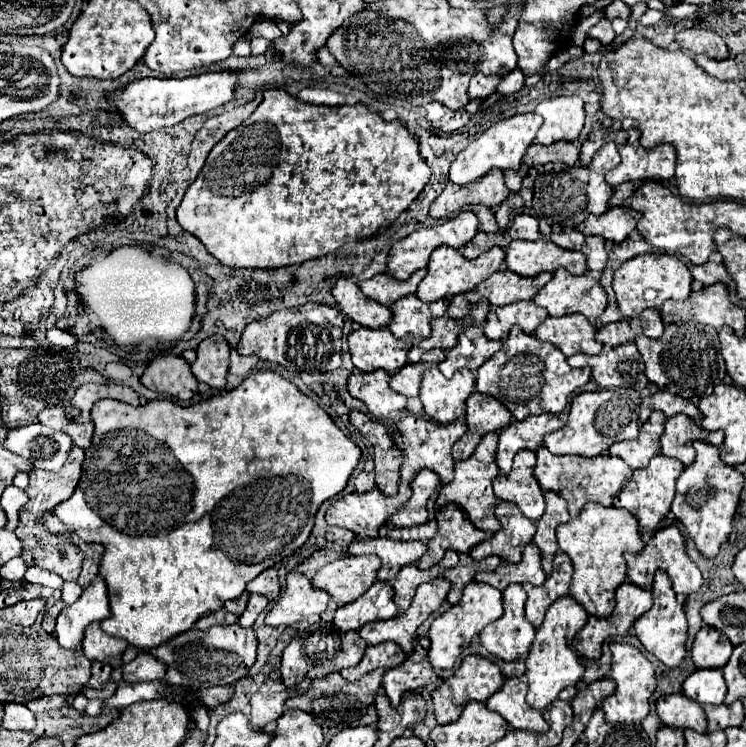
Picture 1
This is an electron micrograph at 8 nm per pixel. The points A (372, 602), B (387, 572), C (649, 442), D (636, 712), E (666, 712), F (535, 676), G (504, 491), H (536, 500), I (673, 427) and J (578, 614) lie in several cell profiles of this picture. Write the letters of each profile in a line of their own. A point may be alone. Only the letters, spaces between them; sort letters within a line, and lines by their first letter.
A
B
C
D
E
F J
G H
I

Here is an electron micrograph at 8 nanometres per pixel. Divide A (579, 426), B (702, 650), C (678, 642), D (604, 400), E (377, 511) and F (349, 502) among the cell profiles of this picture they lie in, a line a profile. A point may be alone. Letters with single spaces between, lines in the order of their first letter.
A D
B
C
E F

